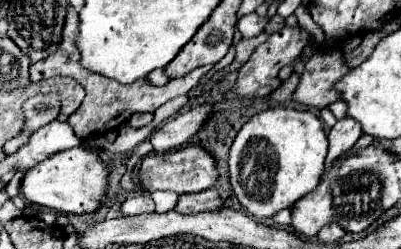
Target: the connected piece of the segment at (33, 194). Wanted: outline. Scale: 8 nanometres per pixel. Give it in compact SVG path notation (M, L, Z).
M72 147L32 167L22 181L22 195L32 205L48 207L66 215L86 215L94 213L108 195L108 175L110 169L96 153L90 153L84 147Z

